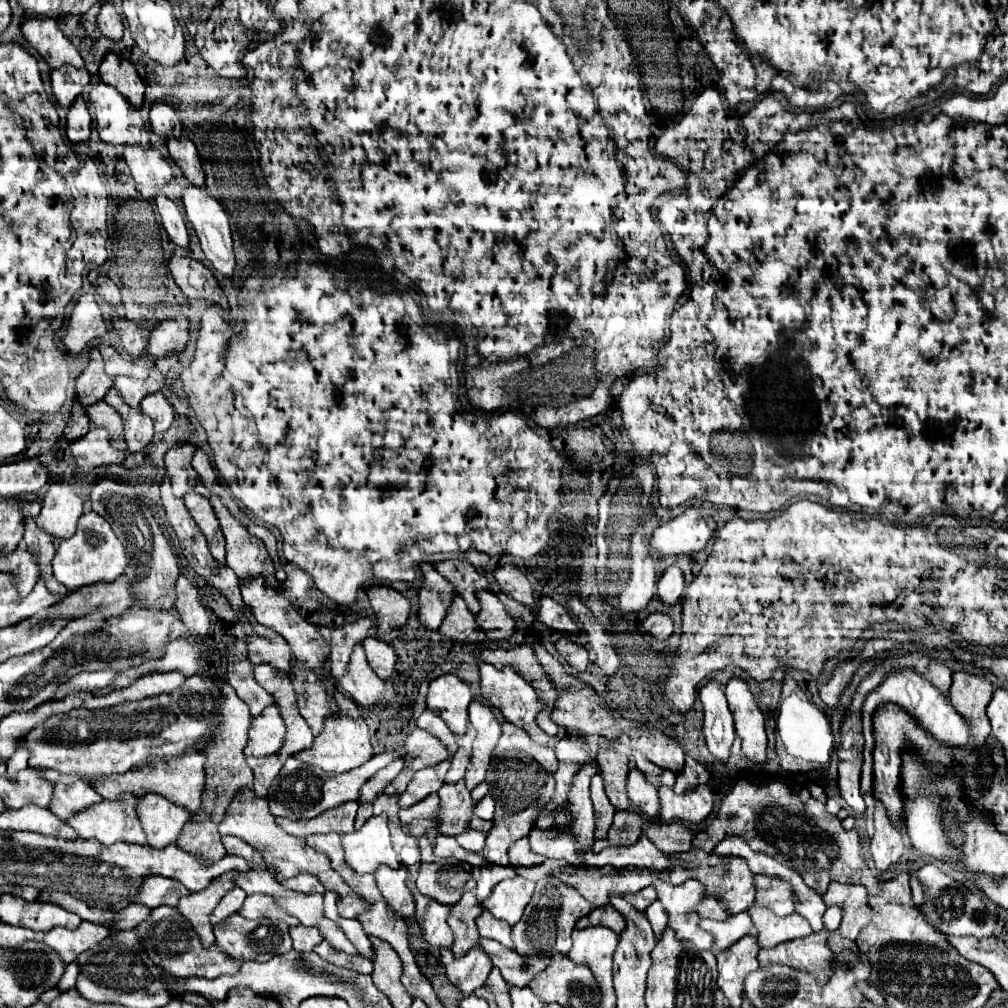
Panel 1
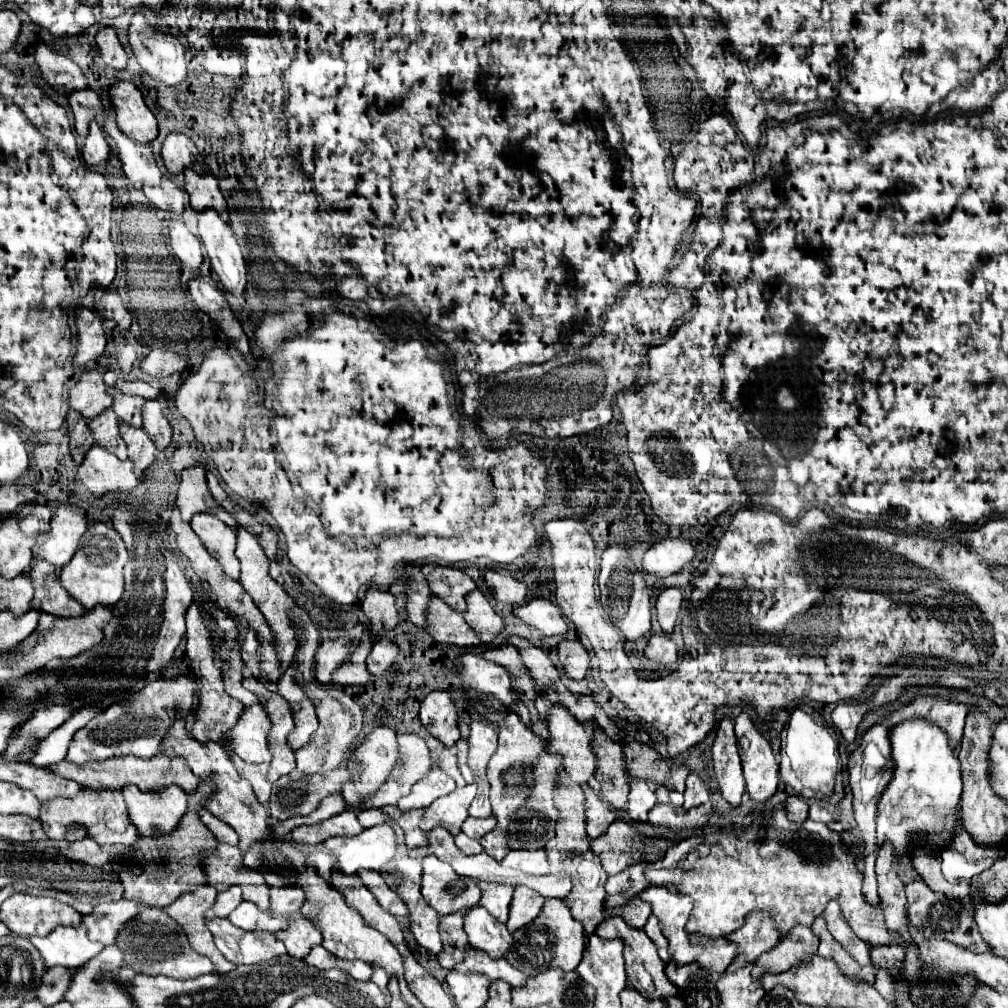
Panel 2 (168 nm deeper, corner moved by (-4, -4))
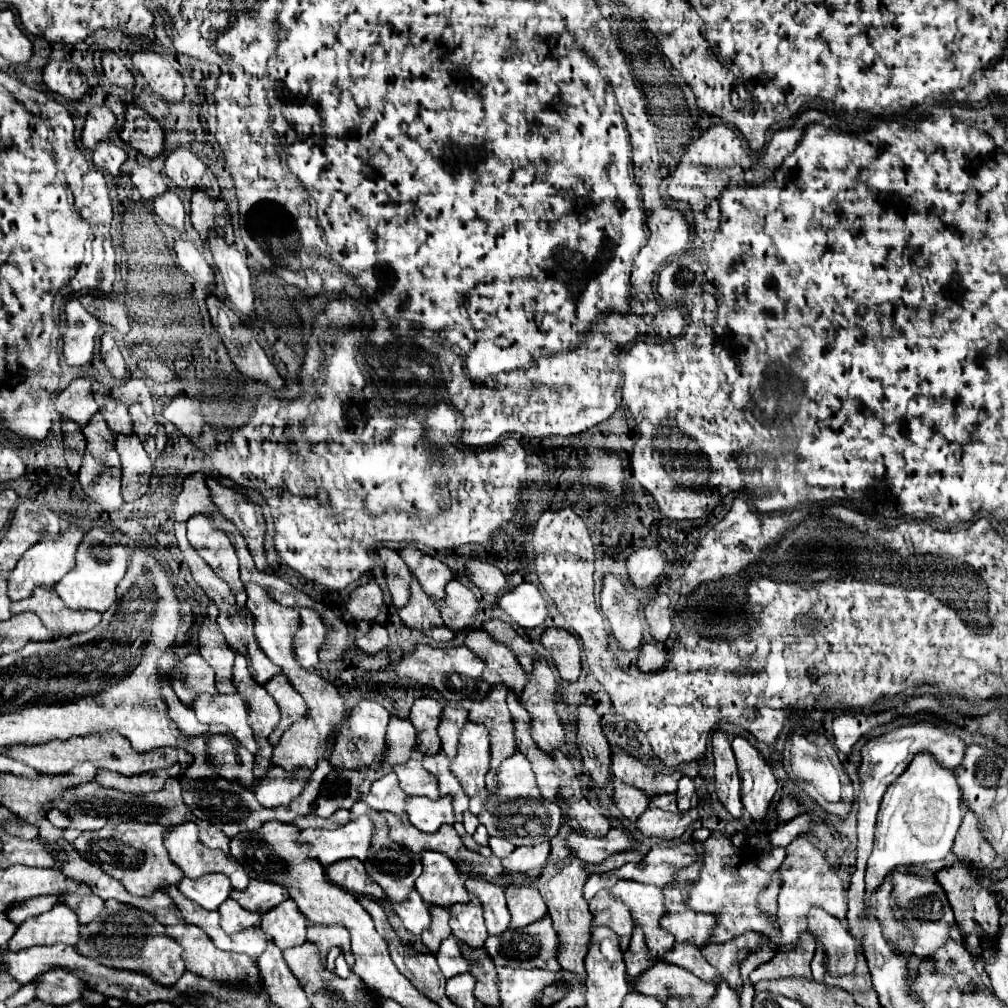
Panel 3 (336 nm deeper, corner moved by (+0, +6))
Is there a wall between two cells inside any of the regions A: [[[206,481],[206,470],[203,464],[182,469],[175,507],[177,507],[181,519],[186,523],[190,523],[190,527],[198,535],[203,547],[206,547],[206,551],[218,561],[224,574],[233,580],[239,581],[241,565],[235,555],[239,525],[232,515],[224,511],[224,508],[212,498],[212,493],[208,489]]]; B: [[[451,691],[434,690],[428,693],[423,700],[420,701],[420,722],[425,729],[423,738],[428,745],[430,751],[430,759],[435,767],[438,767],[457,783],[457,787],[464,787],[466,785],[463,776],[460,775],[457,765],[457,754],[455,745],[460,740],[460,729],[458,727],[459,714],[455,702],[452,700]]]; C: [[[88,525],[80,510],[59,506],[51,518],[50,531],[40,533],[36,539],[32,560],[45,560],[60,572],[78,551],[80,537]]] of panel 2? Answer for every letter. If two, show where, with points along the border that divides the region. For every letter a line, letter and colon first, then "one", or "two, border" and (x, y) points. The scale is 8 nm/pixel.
A: two, border (190, 522), (190, 519), (196, 513), (211, 513), (236, 533)
B: two, border (424, 732), (428, 732), (445, 745), (454, 748)
C: one

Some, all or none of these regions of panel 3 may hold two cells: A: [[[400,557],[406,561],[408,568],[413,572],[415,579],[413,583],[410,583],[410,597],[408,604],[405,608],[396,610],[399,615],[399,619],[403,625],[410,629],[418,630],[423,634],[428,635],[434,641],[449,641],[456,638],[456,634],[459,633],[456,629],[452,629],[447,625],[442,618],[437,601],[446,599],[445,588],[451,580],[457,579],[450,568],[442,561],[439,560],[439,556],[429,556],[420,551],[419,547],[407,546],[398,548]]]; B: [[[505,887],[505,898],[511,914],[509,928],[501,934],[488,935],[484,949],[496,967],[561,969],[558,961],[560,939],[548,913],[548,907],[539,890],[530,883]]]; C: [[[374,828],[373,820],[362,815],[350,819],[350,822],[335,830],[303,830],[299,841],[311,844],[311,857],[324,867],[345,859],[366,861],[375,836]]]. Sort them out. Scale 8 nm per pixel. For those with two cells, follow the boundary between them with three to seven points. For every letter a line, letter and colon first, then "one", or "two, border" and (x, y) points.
A: two, border (415, 579), (424, 590), (436, 601)
B: two, border (547, 913), (526, 926), (517, 929), (509, 927)
C: one

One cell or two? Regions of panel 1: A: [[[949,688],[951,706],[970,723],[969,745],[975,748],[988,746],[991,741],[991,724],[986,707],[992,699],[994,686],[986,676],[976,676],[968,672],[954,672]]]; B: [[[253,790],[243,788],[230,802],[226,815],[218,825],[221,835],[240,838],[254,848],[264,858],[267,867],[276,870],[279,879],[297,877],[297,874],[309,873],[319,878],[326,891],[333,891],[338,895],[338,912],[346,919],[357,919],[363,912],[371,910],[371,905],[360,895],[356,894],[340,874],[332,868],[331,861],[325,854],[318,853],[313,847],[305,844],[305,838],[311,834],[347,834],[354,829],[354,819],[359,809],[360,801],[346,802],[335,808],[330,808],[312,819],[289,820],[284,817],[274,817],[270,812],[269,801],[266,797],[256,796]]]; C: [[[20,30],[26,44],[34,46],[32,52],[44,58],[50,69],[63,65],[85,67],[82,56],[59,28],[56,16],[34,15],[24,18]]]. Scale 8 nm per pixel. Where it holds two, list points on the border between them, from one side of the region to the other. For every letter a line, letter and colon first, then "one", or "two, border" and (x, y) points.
A: one
B: two, border (276, 817), (275, 821), (287, 833), (304, 839)
C: one

